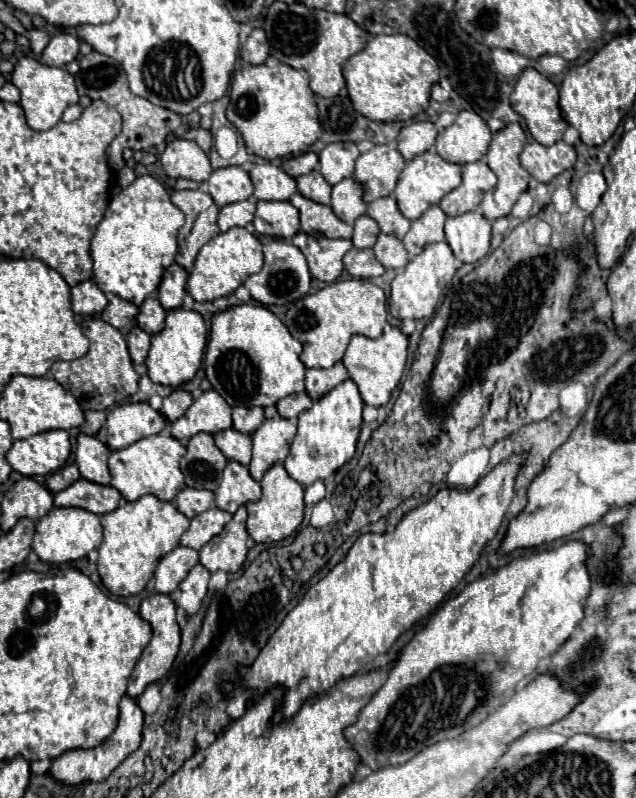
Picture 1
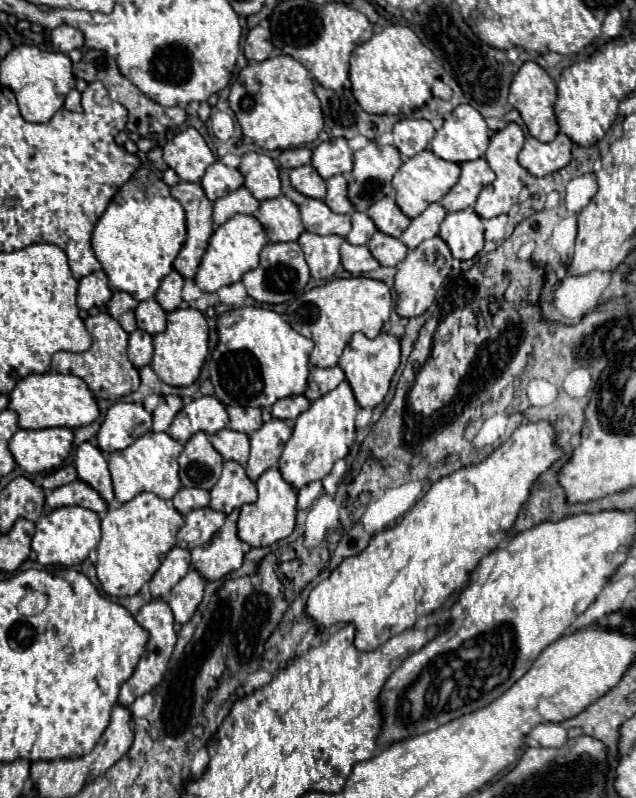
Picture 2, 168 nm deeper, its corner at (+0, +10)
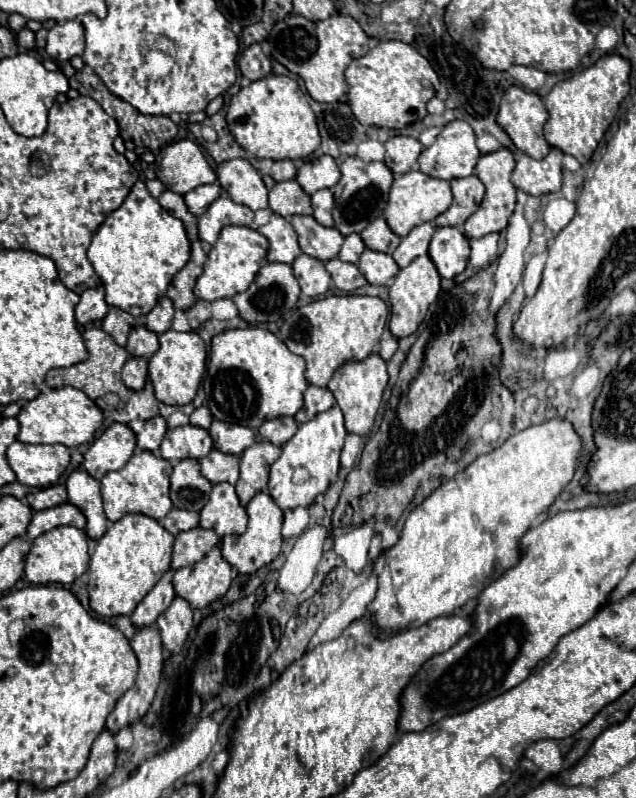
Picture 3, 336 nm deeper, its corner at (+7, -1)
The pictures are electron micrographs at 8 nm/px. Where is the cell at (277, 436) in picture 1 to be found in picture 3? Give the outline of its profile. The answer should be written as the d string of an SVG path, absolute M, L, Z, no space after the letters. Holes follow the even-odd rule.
M261 441L251 445L249 449L245 449L239 457L241 463L241 477L235 485L237 497L241 501L241 505L245 507L257 493L267 489L267 481L269 481L269 467L273 465L273 461L277 461L281 455L281 447L269 443L269 441Z

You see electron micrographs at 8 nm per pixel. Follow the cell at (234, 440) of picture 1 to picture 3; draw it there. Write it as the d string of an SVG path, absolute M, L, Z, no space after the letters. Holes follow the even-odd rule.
M213 449L205 459L201 459L199 467L201 475L209 479L213 485L223 481L235 485L239 479L239 459L235 455L225 455L217 449Z

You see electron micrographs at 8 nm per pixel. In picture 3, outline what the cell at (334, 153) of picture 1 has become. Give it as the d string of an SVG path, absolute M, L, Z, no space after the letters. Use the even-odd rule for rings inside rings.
M323 155L319 159L305 161L301 165L301 169L297 171L295 179L307 195L313 195L319 189L333 187L339 181L339 177L341 177L341 173L339 173L335 159L329 155Z

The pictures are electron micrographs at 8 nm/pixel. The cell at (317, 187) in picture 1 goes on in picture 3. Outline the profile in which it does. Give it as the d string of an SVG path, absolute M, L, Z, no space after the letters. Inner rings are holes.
M295 179L275 183L275 187L269 191L269 209L281 217L313 213L311 197L301 189Z

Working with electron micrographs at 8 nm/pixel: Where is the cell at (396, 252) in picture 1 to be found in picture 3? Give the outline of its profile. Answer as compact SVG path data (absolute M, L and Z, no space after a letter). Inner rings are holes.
M365 249L357 265L371 285L387 285L399 271L395 259L387 253Z

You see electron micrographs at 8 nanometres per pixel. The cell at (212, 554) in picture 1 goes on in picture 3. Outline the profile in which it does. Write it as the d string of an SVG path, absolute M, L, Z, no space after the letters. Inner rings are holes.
M215 547L201 563L177 569L173 575L173 589L191 605L191 609L205 609L227 593L231 579L233 569L223 561L219 547Z

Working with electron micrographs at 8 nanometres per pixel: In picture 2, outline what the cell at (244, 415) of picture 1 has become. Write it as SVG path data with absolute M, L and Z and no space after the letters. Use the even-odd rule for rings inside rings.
M228 406L230 416L230 428L236 432L250 434L262 424L262 412L260 408L244 408L244 406Z

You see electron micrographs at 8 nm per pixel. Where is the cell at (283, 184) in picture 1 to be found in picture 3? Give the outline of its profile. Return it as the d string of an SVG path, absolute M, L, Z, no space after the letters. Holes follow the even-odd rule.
M245 159L223 161L217 167L219 185L229 193L235 203L241 203L253 211L267 209L267 187L259 171Z

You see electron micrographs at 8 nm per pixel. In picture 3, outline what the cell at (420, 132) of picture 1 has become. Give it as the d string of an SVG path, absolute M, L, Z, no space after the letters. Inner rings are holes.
M397 135L397 137L391 137L387 143L385 143L385 165L395 173L395 175L403 175L407 171L413 169L413 165L417 163L417 157L423 149L423 145L413 139L413 137L403 137L403 135Z

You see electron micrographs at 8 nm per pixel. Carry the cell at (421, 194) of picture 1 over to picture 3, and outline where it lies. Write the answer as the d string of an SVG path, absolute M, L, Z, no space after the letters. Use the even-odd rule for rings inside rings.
M409 171L409 175L395 177L391 191L389 191L389 201L383 211L383 217L391 231L399 237L405 237L413 227L423 225L427 221L433 221L437 215L445 213L453 201L453 193L449 187L449 181L443 179L433 179L421 171Z

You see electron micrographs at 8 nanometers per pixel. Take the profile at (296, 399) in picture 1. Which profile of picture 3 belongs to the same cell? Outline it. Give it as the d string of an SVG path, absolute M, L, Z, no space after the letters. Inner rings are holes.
M281 417L281 419L271 419L271 421L265 421L261 427L259 427L259 433L263 439L267 439L269 443L281 447L283 443L287 443L297 431L297 423L293 417Z

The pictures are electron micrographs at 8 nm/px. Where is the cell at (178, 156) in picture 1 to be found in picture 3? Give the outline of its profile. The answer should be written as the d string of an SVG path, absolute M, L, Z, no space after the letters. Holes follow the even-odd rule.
M181 139L163 147L155 157L155 173L165 189L179 195L217 181L217 175L203 157L199 145L191 139Z

